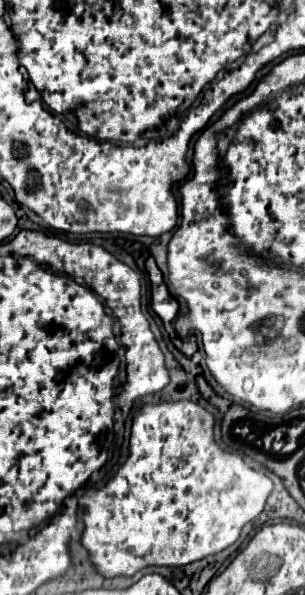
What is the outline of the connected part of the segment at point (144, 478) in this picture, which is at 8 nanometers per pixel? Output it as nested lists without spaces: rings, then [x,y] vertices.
[[[166,401],[166,403],[154,403],[154,405],[142,405],[138,409],[138,413],[132,419],[132,433],[130,433],[130,457],[126,459],[126,463],[116,471],[114,477],[110,477],[106,481],[106,485],[102,489],[98,489],[86,503],[84,509],[84,531],[82,531],[82,539],[80,545],[86,549],[90,563],[94,565],[94,569],[104,577],[104,579],[114,579],[114,577],[132,577],[136,575],[140,569],[144,567],[182,567],[194,561],[200,561],[208,555],[216,555],[220,551],[224,551],[226,547],[230,547],[238,537],[240,531],[246,523],[254,521],[266,507],[266,501],[270,497],[270,493],[274,491],[274,483],[272,479],[262,473],[256,471],[252,467],[248,467],[244,463],[244,459],[236,453],[228,453],[224,451],[216,441],[214,441],[214,423],[216,417],[206,411],[202,405],[198,405],[196,401]]]

